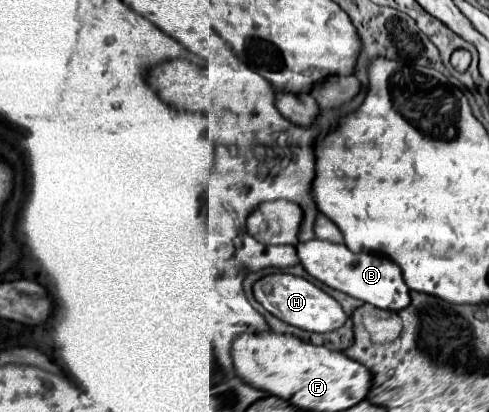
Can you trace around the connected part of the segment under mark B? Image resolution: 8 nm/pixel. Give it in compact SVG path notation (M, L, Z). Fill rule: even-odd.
M311 239L307 243L297 245L297 255L305 267L305 271L315 277L317 281L339 289L355 299L361 299L365 303L371 303L379 309L387 311L401 311L411 303L409 287L405 285L405 279L401 275L401 267L395 267L395 263L389 257L383 255L369 255L369 253L353 253L345 245L337 245L331 241Z

